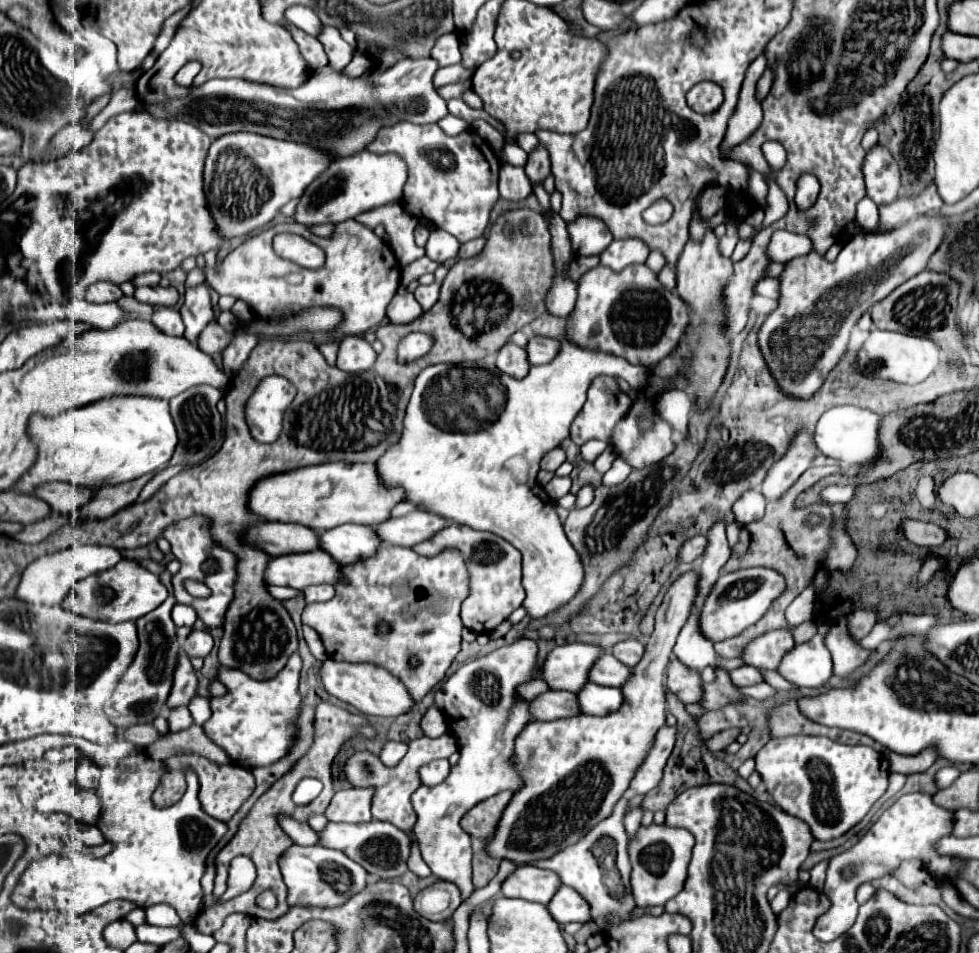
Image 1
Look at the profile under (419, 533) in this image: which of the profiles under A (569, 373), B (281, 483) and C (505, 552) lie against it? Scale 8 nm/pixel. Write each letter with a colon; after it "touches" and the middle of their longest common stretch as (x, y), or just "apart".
A: touches (436, 513)
B: touches (382, 521)
C: touches (431, 537)

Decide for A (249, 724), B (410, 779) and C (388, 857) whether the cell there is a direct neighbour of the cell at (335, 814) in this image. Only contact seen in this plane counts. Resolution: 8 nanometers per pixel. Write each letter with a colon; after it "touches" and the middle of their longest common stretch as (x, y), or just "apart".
A: apart
B: touches (373, 796)
C: touches (350, 822)

